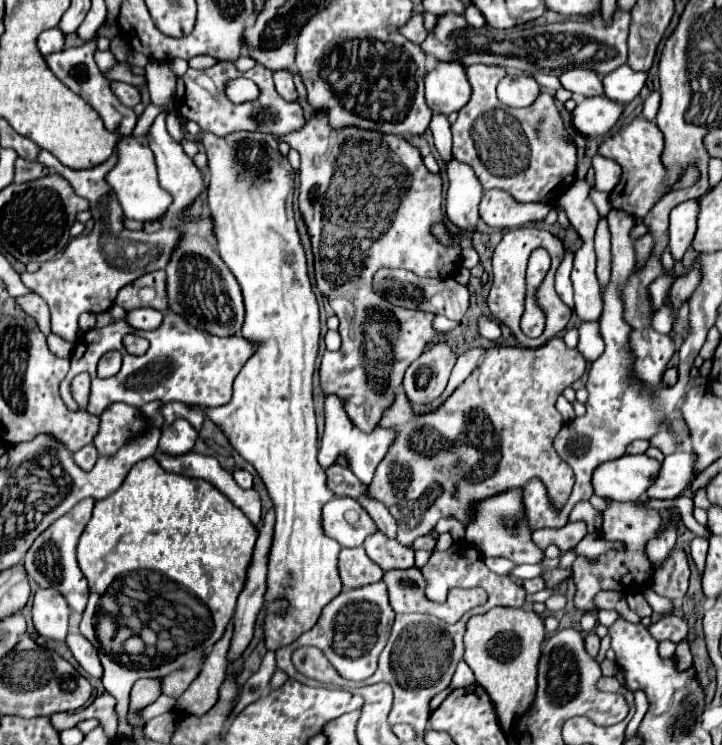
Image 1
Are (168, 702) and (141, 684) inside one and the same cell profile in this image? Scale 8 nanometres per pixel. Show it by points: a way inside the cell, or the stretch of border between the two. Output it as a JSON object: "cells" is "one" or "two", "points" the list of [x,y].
{"cells":"two","points":[[145,722],[139,712],[142,712],[148,705],[154,703],[161,694]]}

